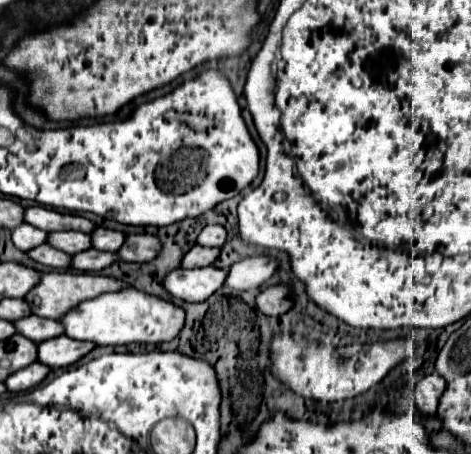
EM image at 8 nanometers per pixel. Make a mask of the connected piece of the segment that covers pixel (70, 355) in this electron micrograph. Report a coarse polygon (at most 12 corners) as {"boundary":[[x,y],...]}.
{"boundary":[[66,335],[38,343],[38,361],[74,365],[96,345]]}

